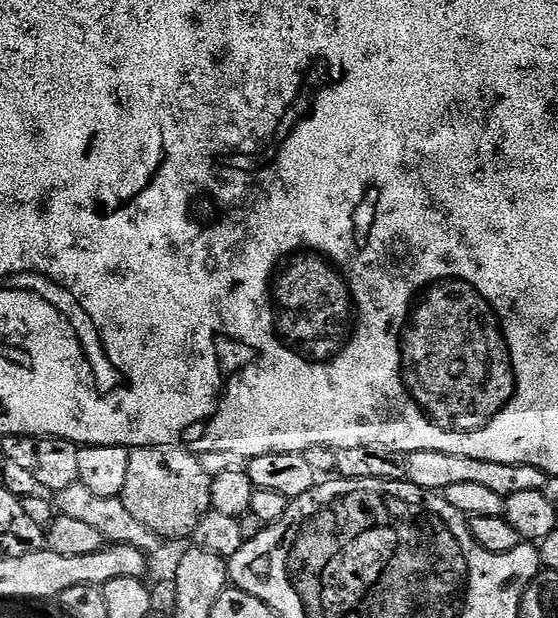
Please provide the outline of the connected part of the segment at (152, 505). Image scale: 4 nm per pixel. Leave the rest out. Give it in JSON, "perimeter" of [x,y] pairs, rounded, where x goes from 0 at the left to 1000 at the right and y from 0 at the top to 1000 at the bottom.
{"perimeter":[[[249,722],[233,728],[229,772],[222,775],[222,796],[217,809],[222,820],[263,856],[289,874],[299,871],[339,872],[351,861],[353,850],[380,825],[378,772],[360,756],[357,736],[330,722]]]}

